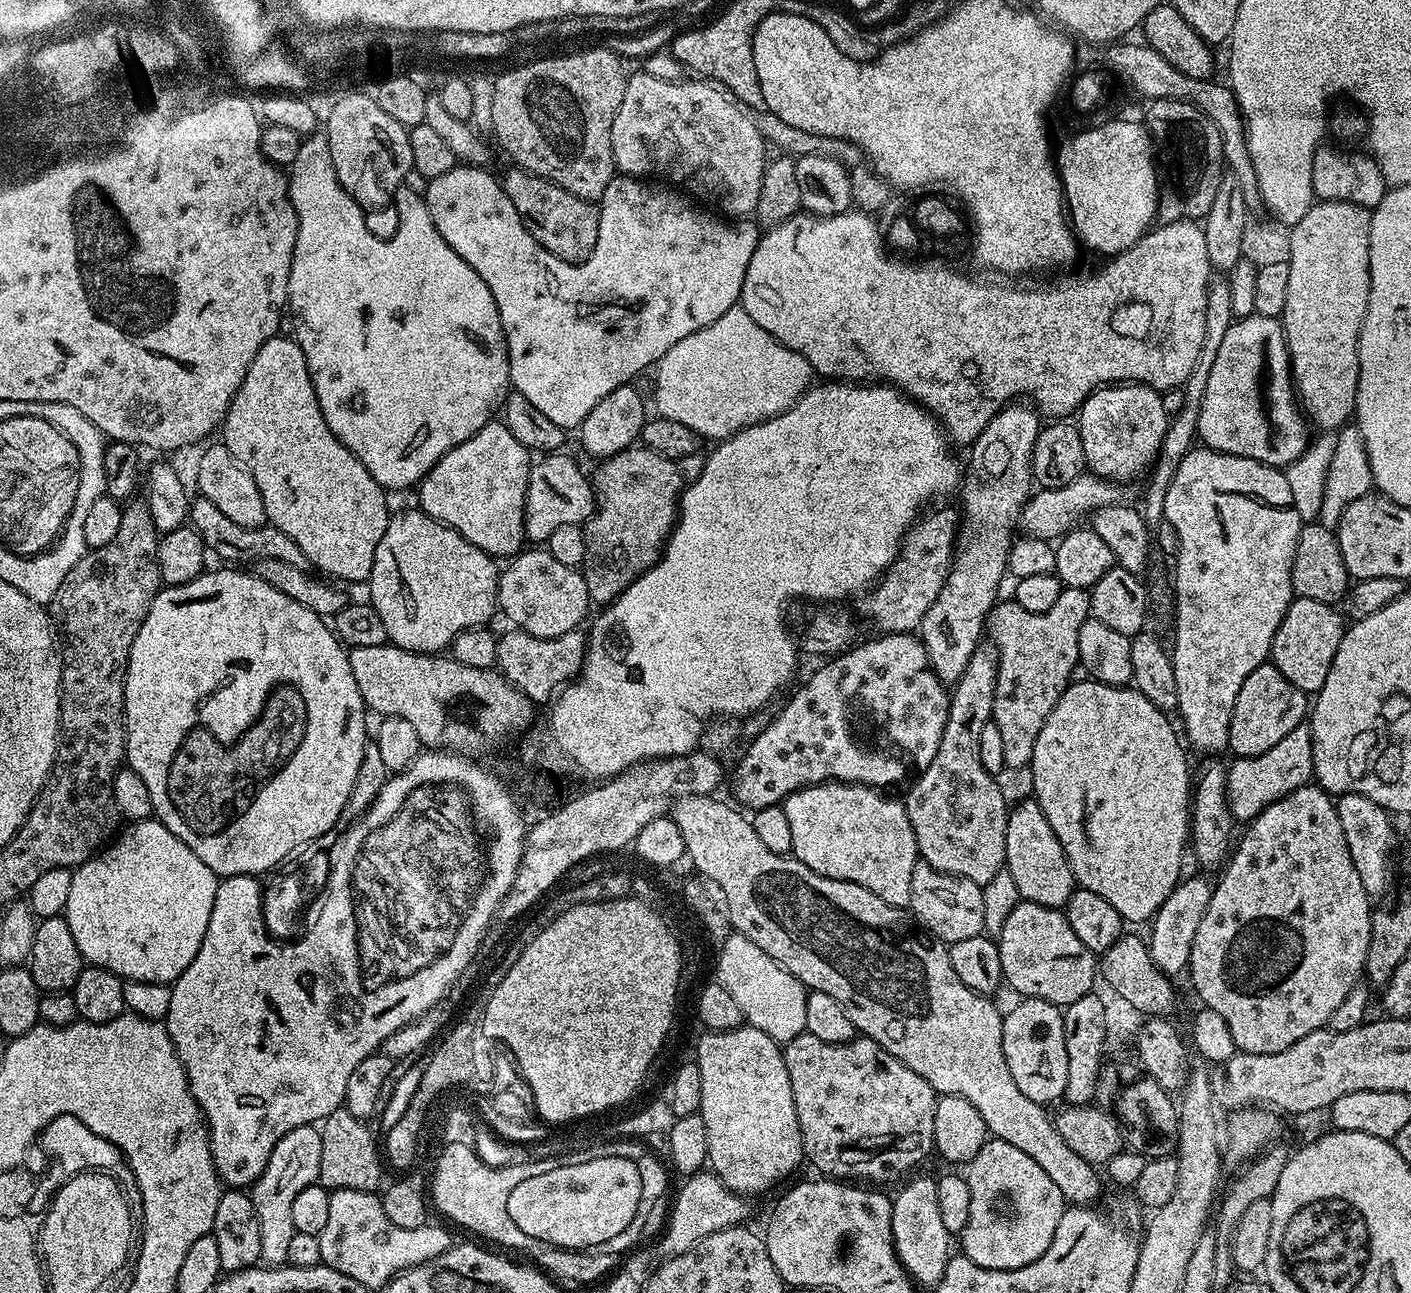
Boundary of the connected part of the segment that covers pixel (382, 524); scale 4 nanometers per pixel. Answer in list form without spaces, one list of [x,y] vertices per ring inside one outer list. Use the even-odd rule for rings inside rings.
[[[284,335],[272,336],[262,350],[254,354],[254,362],[250,362],[250,370],[246,370],[246,378],[242,378],[242,386],[238,386],[238,394],[234,394],[228,407],[222,425],[222,443],[254,478],[258,494],[262,494],[262,506],[266,506],[267,523],[294,538],[298,550],[306,554],[313,569],[321,568],[316,570],[337,581],[364,582],[372,575],[374,550],[378,550],[378,542],[382,542],[382,534],[386,534],[390,515],[388,500],[384,497],[386,489],[370,478],[370,470],[366,470],[352,451],[334,438],[330,426],[326,426],[306,358],[295,339]]]

